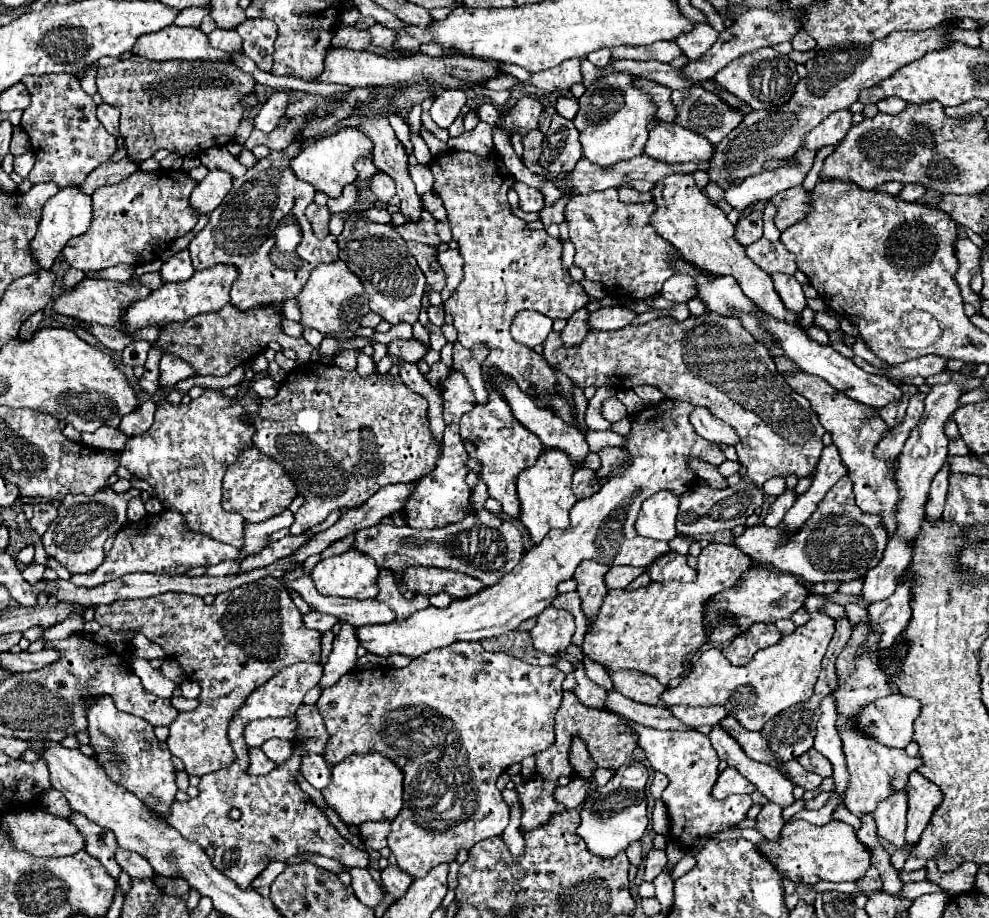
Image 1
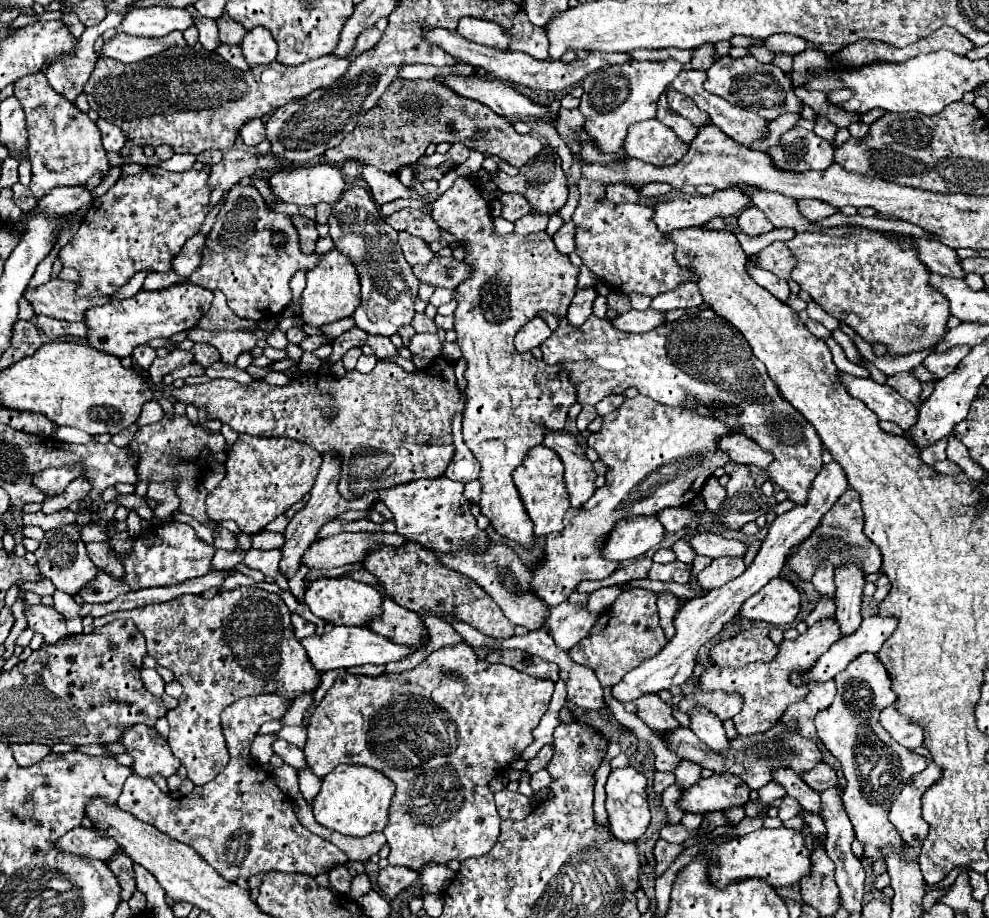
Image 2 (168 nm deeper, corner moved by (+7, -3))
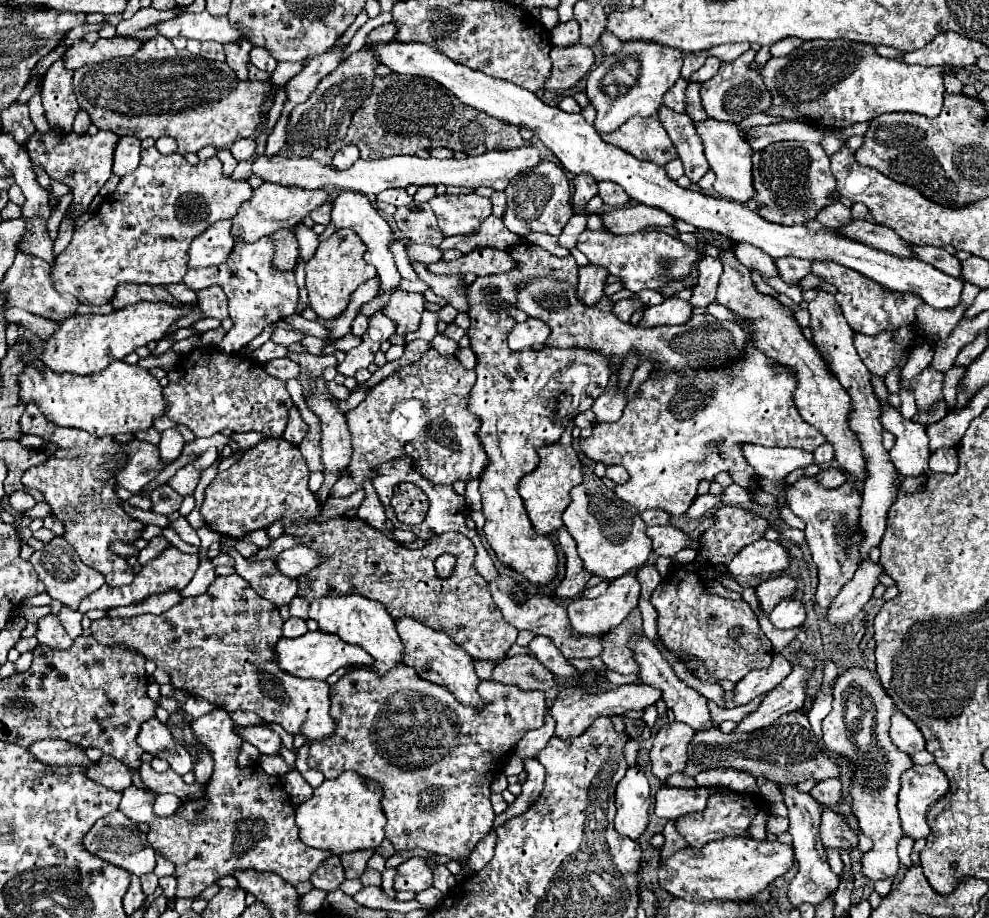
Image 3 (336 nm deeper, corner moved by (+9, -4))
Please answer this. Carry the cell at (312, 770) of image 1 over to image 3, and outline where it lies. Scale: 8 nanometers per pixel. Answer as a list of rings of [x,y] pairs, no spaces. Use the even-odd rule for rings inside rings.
[[[242,727],[242,729],[238,729],[238,733],[244,737],[244,741],[256,745],[260,753],[264,753],[264,755],[280,755],[282,739],[280,739],[280,735],[276,731],[272,731],[268,727],[260,727],[260,729]]]

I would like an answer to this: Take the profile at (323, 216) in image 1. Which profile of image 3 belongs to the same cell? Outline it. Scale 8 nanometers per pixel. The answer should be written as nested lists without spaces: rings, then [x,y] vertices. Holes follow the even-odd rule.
[[[278,229],[272,239],[276,241],[276,251],[274,251],[274,265],[278,269],[294,269],[300,257],[298,249],[298,239],[292,229]]]

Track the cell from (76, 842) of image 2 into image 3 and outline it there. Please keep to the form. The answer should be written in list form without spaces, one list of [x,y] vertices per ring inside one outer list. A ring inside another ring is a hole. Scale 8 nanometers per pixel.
[[[116,810],[106,817],[99,819],[93,827],[86,833],[86,837],[82,839],[84,849],[90,851],[92,855],[98,855],[100,859],[122,867],[134,875],[144,875],[144,873],[152,873],[154,865],[156,865],[156,851],[152,849],[152,845],[146,839],[146,833],[142,833],[134,821],[130,821],[120,810]]]

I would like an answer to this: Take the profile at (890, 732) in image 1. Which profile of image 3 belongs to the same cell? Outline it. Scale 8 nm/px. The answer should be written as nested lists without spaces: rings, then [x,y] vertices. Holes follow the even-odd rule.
[[[896,711],[896,713],[892,715],[890,739],[892,739],[892,743],[894,743],[900,751],[904,751],[904,753],[908,753],[908,755],[924,749],[922,731],[920,731],[902,711]]]

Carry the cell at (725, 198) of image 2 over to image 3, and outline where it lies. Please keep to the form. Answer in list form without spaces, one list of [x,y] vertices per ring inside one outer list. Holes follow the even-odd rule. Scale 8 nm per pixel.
[[[628,205],[622,209],[610,209],[600,217],[602,223],[616,235],[636,233],[646,227],[674,227],[674,217],[662,213],[662,209],[650,209],[648,205]]]

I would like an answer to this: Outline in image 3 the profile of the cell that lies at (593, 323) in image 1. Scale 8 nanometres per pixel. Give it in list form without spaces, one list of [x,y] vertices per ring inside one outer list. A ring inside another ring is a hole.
[[[668,299],[662,305],[648,307],[638,327],[658,327],[658,325],[682,325],[690,319],[692,305],[680,299]]]

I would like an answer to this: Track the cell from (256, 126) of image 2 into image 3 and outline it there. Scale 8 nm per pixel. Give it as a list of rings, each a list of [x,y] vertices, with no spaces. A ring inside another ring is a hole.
[[[238,139],[234,145],[232,145],[232,155],[238,159],[238,161],[244,161],[244,159],[250,159],[256,151],[256,141],[254,139]]]

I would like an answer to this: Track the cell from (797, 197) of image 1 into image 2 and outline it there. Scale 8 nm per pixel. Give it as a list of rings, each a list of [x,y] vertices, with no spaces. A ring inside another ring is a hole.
[[[800,200],[798,202],[798,208],[800,212],[808,218],[808,220],[822,220],[822,218],[828,218],[832,214],[838,212],[838,208],[834,206],[828,206],[826,202],[820,202],[820,200]]]

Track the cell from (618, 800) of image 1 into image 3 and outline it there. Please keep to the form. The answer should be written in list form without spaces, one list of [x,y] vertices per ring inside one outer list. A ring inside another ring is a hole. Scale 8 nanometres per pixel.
[[[630,767],[616,787],[614,827],[620,835],[638,839],[650,823],[650,787],[642,769]]]

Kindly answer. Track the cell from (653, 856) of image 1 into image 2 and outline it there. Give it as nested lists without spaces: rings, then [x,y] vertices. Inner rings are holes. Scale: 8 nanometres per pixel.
[[[658,840],[656,848],[654,848],[654,856],[656,856],[656,876],[662,876],[668,866],[678,858],[678,854],[684,850],[682,844],[670,844],[666,840]]]

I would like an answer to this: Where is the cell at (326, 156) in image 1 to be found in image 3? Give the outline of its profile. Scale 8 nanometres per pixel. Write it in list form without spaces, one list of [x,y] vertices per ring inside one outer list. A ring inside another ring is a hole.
[[[262,183],[260,187],[254,189],[254,195],[250,201],[244,201],[234,215],[234,225],[232,225],[232,235],[240,235],[244,241],[258,241],[264,235],[274,233],[276,229],[282,227],[294,227],[298,221],[302,221],[312,209],[318,205],[330,201],[330,193],[324,189],[318,191],[308,191],[308,189],[294,189],[294,187],[284,187],[278,183]]]

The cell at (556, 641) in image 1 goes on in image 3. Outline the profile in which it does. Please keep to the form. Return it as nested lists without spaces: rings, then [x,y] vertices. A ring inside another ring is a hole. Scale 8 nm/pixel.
[[[626,573],[618,579],[614,579],[608,587],[608,591],[596,599],[586,599],[586,597],[578,597],[572,599],[568,605],[568,619],[572,625],[572,631],[578,635],[604,635],[606,631],[610,631],[612,627],[620,625],[626,615],[638,605],[638,597],[640,597],[640,583],[636,581],[634,573]]]

